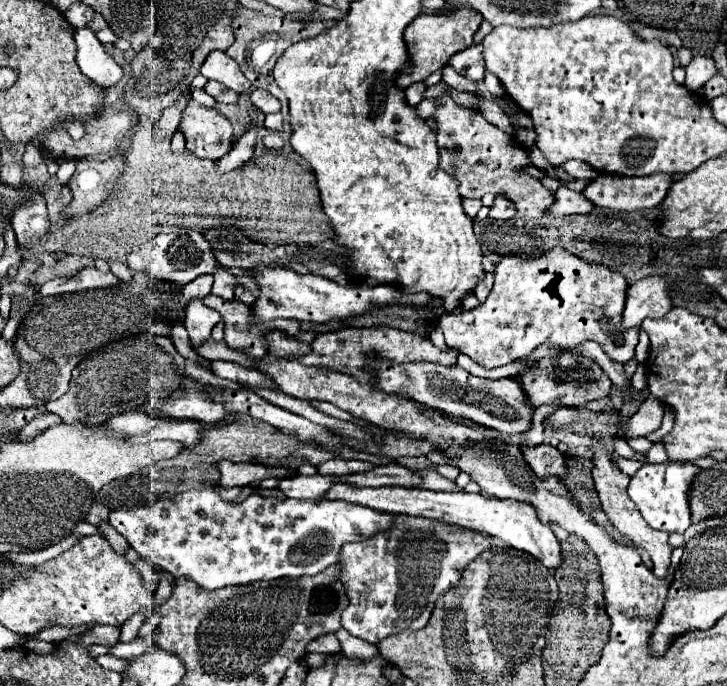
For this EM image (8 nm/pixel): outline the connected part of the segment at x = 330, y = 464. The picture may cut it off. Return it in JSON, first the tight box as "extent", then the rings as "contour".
{"extent":[316,457,372,475],"contour":[[[334,457],[334,459],[328,459],[320,465],[316,465],[316,471],[320,475],[348,475],[348,473],[364,471],[364,469],[370,469],[370,467],[372,465],[364,463],[364,461],[344,461],[340,457]]]}

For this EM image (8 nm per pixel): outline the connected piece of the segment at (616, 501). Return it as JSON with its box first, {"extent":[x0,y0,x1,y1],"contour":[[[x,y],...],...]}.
{"extent":[592,439,672,577],"contour":[[[592,439],[594,447],[594,469],[592,469],[592,475],[594,475],[594,485],[596,485],[596,491],[598,491],[598,497],[600,497],[600,503],[602,503],[602,509],[604,513],[608,515],[608,519],[612,521],[612,525],[628,539],[632,541],[636,547],[642,547],[644,551],[648,551],[648,555],[652,557],[654,561],[654,573],[658,577],[666,577],[668,575],[668,565],[670,565],[670,555],[672,555],[672,549],[668,545],[668,535],[664,535],[662,531],[656,531],[652,527],[648,527],[648,523],[644,521],[644,517],[640,515],[640,511],[636,511],[636,505],[632,503],[632,499],[628,499],[628,493],[626,493],[626,487],[628,487],[628,475],[624,475],[616,465],[614,461],[608,457],[608,451],[604,449],[602,441],[598,439]]]}

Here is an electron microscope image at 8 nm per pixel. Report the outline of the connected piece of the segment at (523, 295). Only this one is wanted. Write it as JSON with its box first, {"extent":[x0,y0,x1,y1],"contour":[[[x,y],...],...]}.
{"extent":[434,247,638,369],"contour":[[[554,247],[544,253],[540,259],[522,259],[522,257],[502,257],[494,271],[494,289],[488,295],[486,303],[470,311],[442,313],[434,317],[434,325],[444,331],[446,345],[462,351],[476,363],[492,369],[502,367],[514,359],[530,355],[540,343],[556,343],[560,347],[576,347],[582,341],[596,341],[604,347],[610,359],[616,363],[628,363],[634,357],[638,345],[638,331],[624,331],[620,323],[620,313],[624,309],[626,279],[620,273],[612,273],[604,265],[590,265],[576,255],[570,255],[566,249]]]}

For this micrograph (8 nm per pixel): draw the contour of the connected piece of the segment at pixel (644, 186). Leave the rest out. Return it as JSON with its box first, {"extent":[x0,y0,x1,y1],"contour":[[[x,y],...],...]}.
{"extent":[584,173,672,211],"contour":[[[602,173],[584,189],[584,195],[588,195],[596,207],[638,211],[660,205],[672,183],[672,173],[654,173],[646,177],[612,177]]]}

